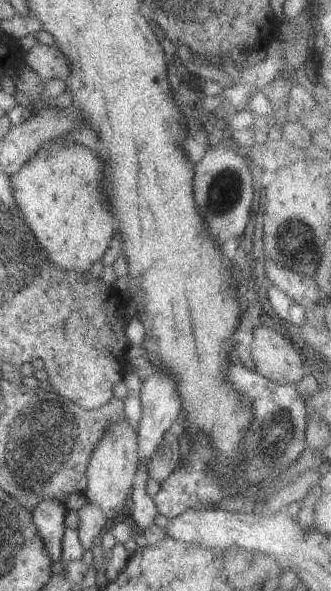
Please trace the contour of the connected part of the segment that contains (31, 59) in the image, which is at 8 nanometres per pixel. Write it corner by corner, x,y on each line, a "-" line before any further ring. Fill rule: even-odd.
35,44
25,51
24,61
26,67
37,73
41,78
66,79
70,73
70,67
66,63
66,57
58,53
58,49
43,44

